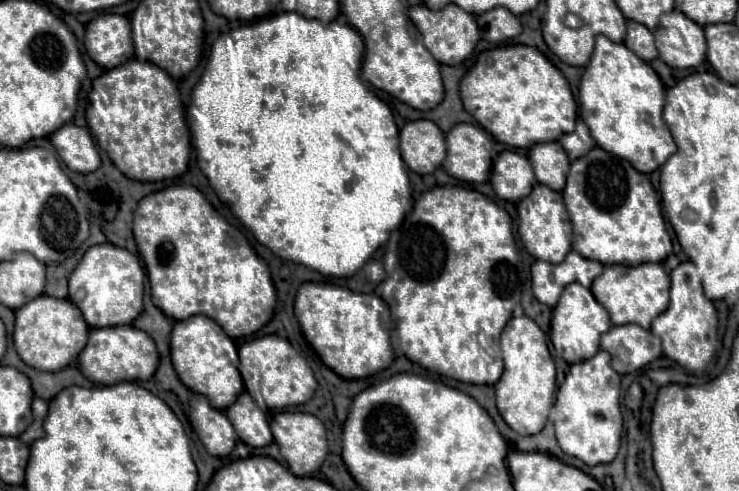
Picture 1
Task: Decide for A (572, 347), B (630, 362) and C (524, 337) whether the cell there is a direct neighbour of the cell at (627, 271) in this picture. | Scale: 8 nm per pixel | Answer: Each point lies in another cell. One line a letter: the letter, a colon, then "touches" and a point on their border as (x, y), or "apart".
A: touches (601, 304)
B: touches (631, 322)
C: apart

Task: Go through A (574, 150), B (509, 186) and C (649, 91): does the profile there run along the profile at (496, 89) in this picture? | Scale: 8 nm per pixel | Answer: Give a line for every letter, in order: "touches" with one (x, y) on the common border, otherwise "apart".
A: touches (569, 132)
B: touches (517, 149)
C: touches (577, 106)

